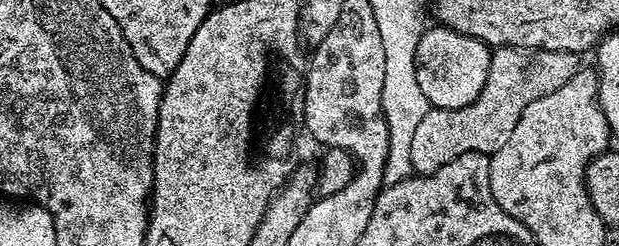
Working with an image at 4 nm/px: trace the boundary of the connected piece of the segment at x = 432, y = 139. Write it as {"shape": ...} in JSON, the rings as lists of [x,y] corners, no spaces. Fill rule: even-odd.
{"shape":[[[499,46],[492,51],[490,60],[490,71],[487,72],[486,84],[478,98],[466,107],[458,110],[438,110],[431,108],[419,123],[419,128],[415,130],[415,136],[411,141],[411,162],[413,169],[418,175],[433,174],[443,164],[451,164],[459,156],[467,152],[479,152],[492,156],[496,150],[503,148],[507,140],[511,137],[511,132],[515,132],[515,124],[519,124],[519,116],[523,116],[523,108],[527,104],[539,100],[539,96],[547,96],[555,92],[555,88],[563,88],[567,80],[571,80],[579,69],[578,55],[567,52],[551,52],[550,50],[527,51],[520,50],[514,46]]]}

